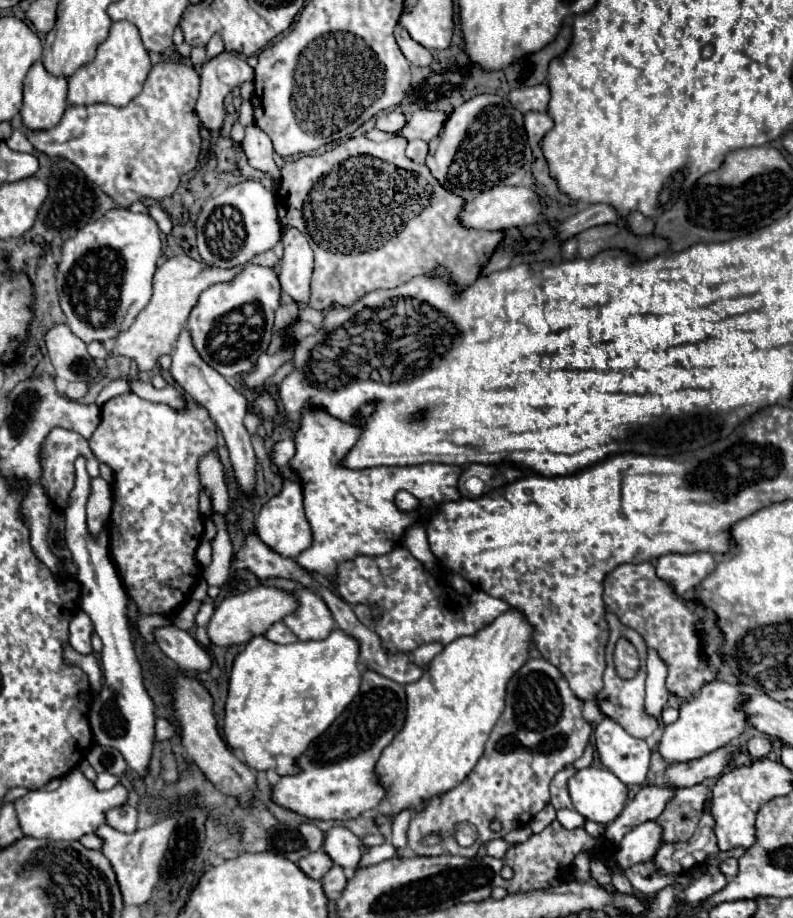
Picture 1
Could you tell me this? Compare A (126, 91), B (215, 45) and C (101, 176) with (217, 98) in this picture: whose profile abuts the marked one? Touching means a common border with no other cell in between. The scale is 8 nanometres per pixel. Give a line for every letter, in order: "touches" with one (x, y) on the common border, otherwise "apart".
A: apart
B: touches (216, 56)
C: touches (196, 100)

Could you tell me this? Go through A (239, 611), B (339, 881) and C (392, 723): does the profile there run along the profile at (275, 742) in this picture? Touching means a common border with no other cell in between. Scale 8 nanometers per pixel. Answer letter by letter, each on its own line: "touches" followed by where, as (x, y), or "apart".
A: touches (253, 637)
B: apart
C: touches (323, 731)

